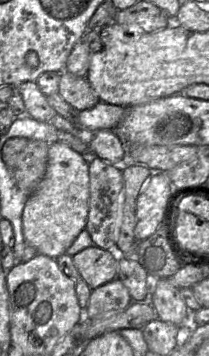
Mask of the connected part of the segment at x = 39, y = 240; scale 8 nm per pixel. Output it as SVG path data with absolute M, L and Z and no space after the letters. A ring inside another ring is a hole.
M60 142L49 145L46 173L35 190L28 196L22 214L22 229L25 241L33 246L38 254L54 259L66 254L81 231L85 230L90 197L89 157L83 156L71 147Z

